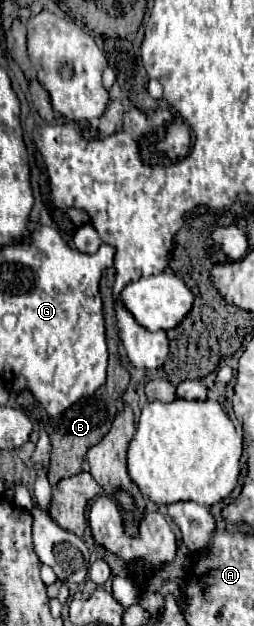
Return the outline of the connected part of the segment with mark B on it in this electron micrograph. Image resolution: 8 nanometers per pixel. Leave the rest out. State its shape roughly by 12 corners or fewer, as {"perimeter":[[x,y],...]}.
{"perimeter":[[114,270],[100,280],[108,378],[94,396],[44,426],[48,482],[82,470],[88,448],[110,430],[128,384],[118,358]]}

